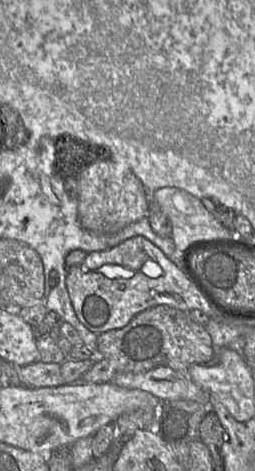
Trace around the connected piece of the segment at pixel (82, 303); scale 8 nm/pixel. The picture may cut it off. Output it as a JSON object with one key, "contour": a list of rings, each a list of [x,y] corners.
{"contour":[[[134,236],[108,250],[87,253],[80,264],[68,270],[66,287],[77,318],[97,335],[123,328],[135,315],[157,305],[167,305],[188,313],[198,309],[209,318],[222,317],[188,279],[183,269],[179,269],[160,248],[143,236]]]}

